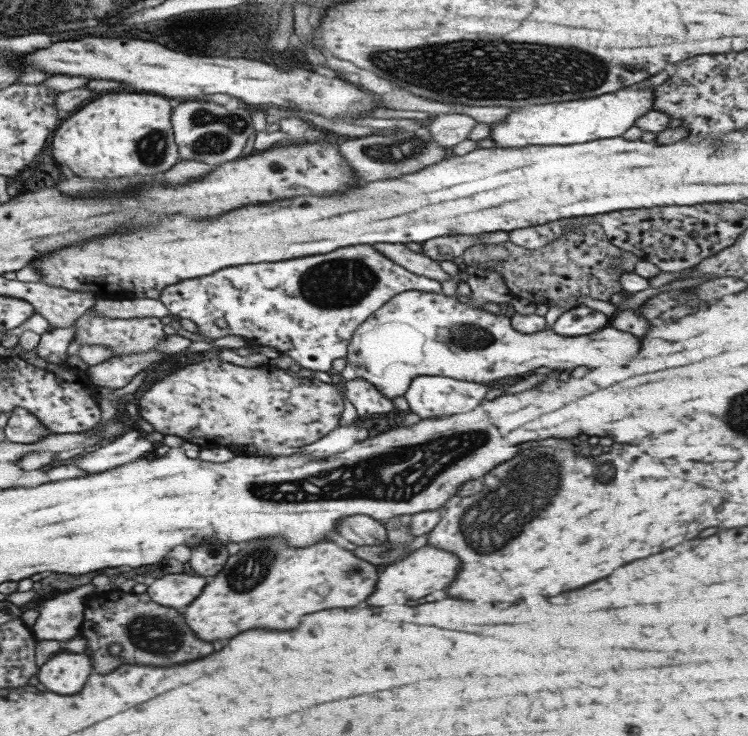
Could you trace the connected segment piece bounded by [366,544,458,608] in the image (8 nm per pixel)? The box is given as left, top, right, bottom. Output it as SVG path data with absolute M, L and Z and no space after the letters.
M426 544L424 548L418 548L414 552L404 556L404 560L386 566L380 576L378 576L378 584L374 594L370 594L370 598L366 600L368 606L390 606L390 604L406 604L410 600L418 600L424 598L436 590L444 590L456 576L458 570L458 558L454 558L454 554L446 554L446 550L434 550L430 544Z

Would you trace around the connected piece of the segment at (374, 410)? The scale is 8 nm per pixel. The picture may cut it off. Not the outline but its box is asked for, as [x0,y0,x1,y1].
[342,378,394,417]

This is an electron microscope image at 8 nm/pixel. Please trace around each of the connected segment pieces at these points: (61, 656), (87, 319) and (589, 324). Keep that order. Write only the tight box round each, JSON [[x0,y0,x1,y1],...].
[[38,651,90,694],[72,310,167,355],[551,306,611,337]]

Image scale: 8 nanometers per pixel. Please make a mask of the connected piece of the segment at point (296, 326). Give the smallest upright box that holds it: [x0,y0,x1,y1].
[159,245,442,372]

